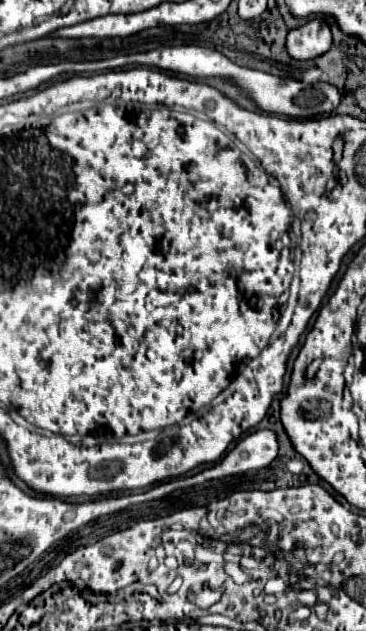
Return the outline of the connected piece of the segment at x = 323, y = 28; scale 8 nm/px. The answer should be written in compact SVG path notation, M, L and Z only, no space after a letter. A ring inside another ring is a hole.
M314 18L308 20L304 26L290 30L286 40L286 50L292 60L314 60L328 52L332 46L332 34L326 22Z

